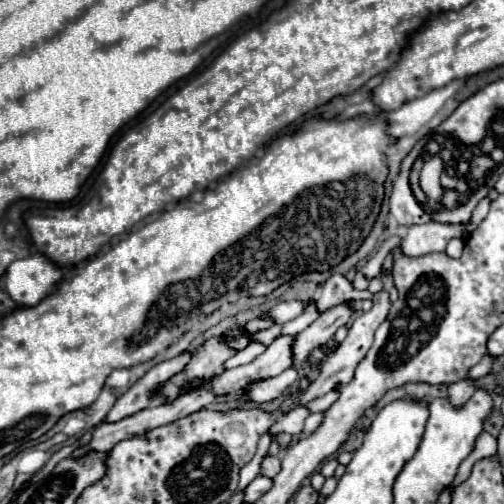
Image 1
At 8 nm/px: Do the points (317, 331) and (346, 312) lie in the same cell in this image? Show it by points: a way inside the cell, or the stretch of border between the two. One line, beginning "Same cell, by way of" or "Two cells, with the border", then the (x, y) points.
Same cell, by way of (331, 316)

